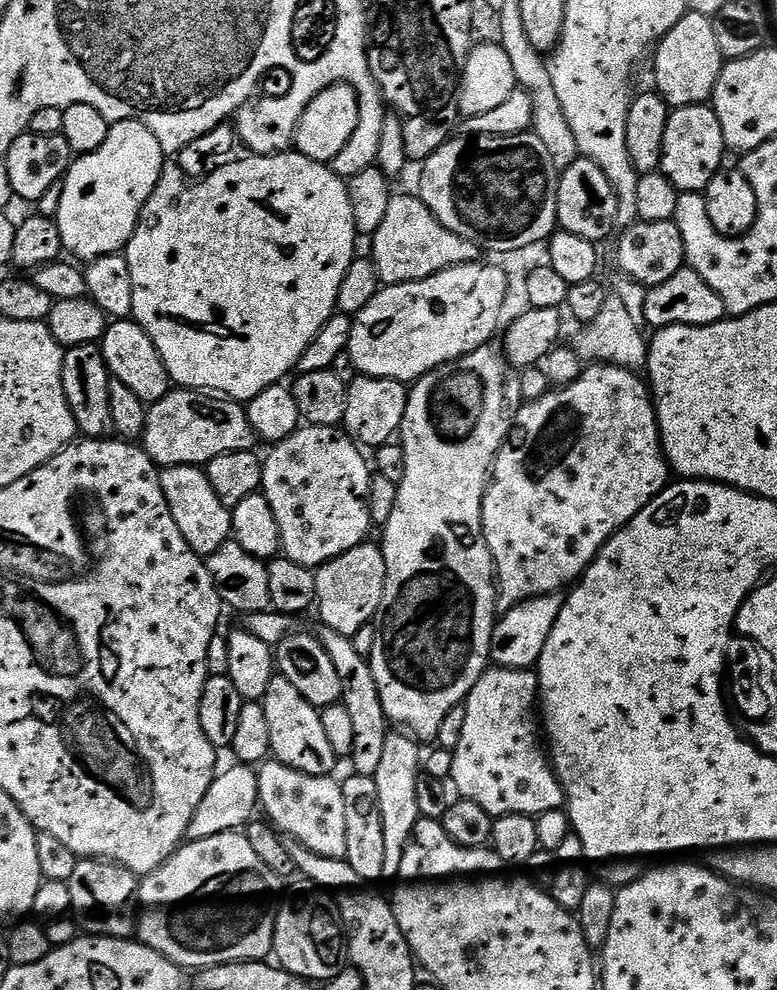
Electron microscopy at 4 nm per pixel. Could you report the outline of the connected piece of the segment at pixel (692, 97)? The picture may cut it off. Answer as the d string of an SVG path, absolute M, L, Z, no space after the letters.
M689 10L663 38L655 45L656 65L652 72L656 75L655 91L660 93L669 109L685 108L695 104L708 104L712 92L724 69L726 57L718 50L718 34L714 34L712 17L703 16Z

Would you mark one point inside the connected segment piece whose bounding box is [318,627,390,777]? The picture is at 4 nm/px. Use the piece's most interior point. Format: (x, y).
(371, 725)

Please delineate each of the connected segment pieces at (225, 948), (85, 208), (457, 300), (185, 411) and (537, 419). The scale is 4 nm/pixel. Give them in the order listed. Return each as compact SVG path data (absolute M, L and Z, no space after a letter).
M239 831L185 843L162 867L155 868L139 881L139 939L184 970L199 970L239 960L263 960L272 952L278 901L282 896L280 880L277 872L270 870L270 866L254 854L247 835Z
M117 120L109 127L106 142L98 150L77 155L64 173L61 204L55 214L55 222L62 234L64 252L73 252L77 261L91 262L99 256L114 256L123 253L140 221L140 211L146 206L150 194L160 181L166 163L166 153L150 134L148 127L137 120Z
M459 264L430 278L389 284L352 322L348 353L357 373L415 382L430 370L485 347L500 324L508 276L496 264Z
M170 390L154 405L147 409L144 418L142 447L152 461L161 469L191 464L206 466L218 454L251 452L258 444L258 437L248 421L248 410L243 403L221 398L216 394L205 394L200 390Z
M593 363L591 366L585 367L574 382L553 387L546 395L521 403L522 406L517 412L515 409L510 420L508 437L504 439L504 444L496 455L496 461L492 464L488 486L484 490L482 518L480 519L480 527L484 530L484 541L492 555L492 567L496 573L497 613L509 612L515 604L521 604L535 596L560 592L575 585L576 581L591 566L607 540L615 532L626 527L653 498L664 491L669 483L670 469L668 460L664 457L664 447L660 445L660 427L656 421L656 405L652 402L649 385L641 377L640 381L636 376L639 375L630 368Z

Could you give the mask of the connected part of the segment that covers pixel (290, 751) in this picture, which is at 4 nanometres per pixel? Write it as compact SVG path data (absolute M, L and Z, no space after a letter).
M279 674L273 675L270 690L266 690L262 703L270 726L271 755L274 759L302 774L332 776L338 758L334 754L334 746L330 746L326 738L320 709L306 702L306 698L302 698L302 694L298 694L298 690L294 690L294 686L290 686L290 682L286 682L286 678Z

